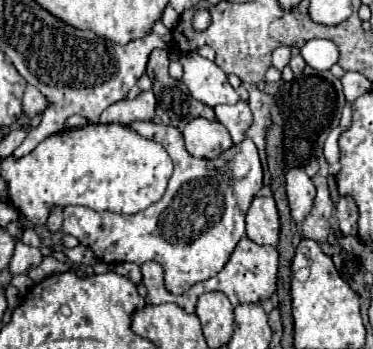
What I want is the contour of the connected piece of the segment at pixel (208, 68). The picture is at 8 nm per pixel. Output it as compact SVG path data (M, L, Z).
M196 51L182 55L180 61L184 67L182 83L190 89L190 95L196 101L208 107L216 107L222 103L226 105L238 103L240 99L238 93L232 89L224 71L220 71L220 67L214 61L200 57Z

